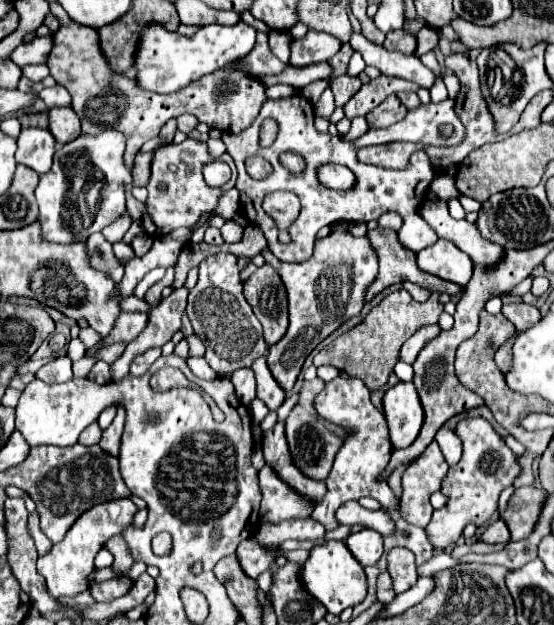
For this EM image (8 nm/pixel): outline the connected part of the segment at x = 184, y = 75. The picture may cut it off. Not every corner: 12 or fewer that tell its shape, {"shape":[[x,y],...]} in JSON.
{"shape":[[142,28],[138,84],[176,92],[246,58],[256,30]]}

